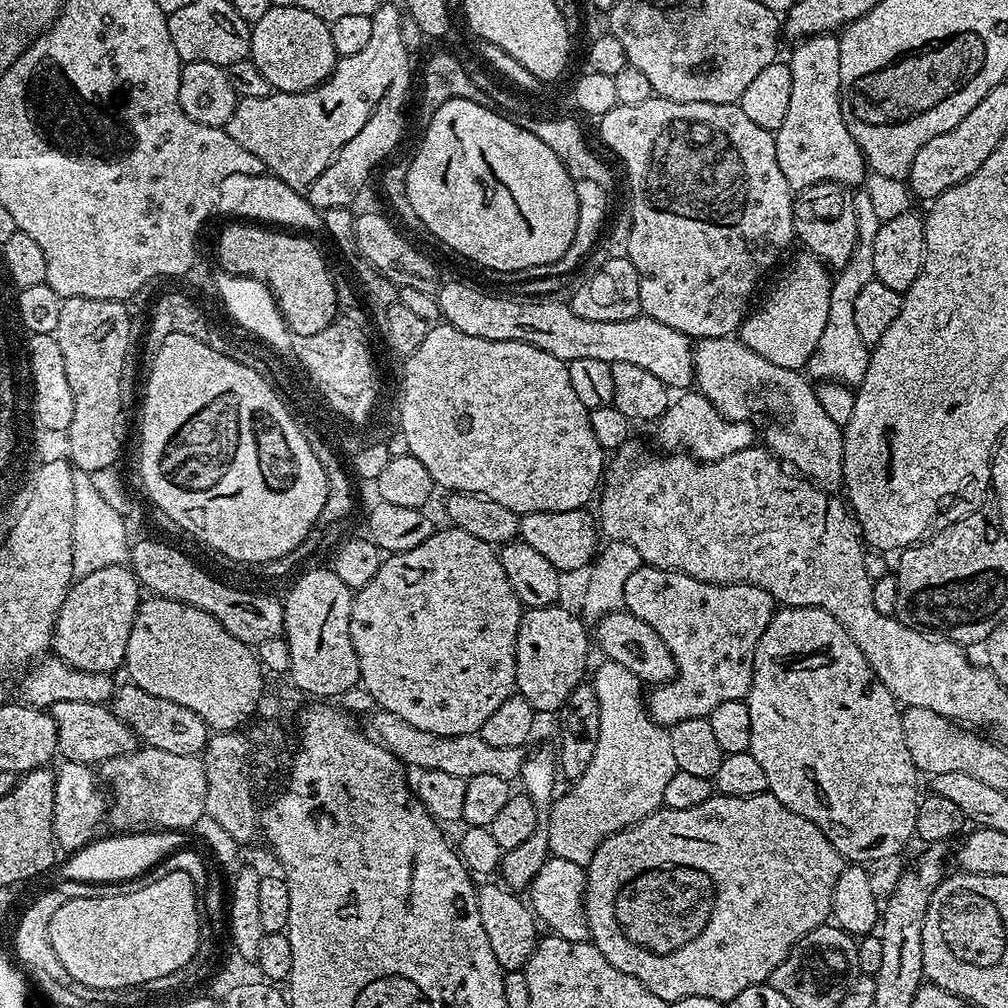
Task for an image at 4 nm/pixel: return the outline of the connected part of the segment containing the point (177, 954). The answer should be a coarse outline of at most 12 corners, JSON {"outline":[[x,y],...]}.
{"outline":[[189,874],[134,894],[65,899],[57,965],[132,990],[192,962]]}

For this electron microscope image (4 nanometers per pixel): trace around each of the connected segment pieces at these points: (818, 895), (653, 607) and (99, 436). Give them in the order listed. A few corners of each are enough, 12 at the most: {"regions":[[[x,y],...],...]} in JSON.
{"regions":[[[769,791],[586,865],[591,943],[671,1002],[765,983],[844,857]],[[641,566],[623,607],[658,630],[676,677],[668,726],[747,697],[778,610],[756,584]],[[66,298],[55,330],[74,419],[66,455],[117,463],[134,320]]]}

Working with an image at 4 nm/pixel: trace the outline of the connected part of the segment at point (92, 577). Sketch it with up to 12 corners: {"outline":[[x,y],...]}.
{"outline":[[131,567],[77,579],[51,651],[115,673],[142,603]]}

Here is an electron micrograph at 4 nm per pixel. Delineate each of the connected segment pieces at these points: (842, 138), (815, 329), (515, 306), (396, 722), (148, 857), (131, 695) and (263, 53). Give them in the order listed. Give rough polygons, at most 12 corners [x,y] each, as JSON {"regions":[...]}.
{"regions":[[[839,39],[793,48],[790,106],[774,133],[796,194],[863,185],[842,118]],[[803,255],[745,315],[738,338],[774,366],[807,365],[833,281]],[[441,283],[443,323],[565,362],[631,362],[693,387],[693,341],[641,314],[578,318],[571,303]],[[373,714],[375,739],[405,766],[466,781],[515,781],[524,748],[478,734],[435,736],[398,714]],[[180,830],[93,839],[64,876],[89,885],[133,880],[185,847]],[[124,682],[112,713],[141,745],[200,756],[210,729],[194,710]],[[277,3],[252,25],[250,59],[277,92],[324,83],[329,21]]]}

